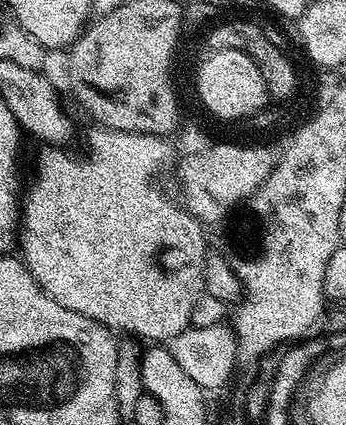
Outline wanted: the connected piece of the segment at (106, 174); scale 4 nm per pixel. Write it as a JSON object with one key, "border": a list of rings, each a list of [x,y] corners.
{"border":[[[90,126],[89,136],[85,139],[85,155],[72,155],[65,147],[42,146],[37,155],[37,164],[33,167],[33,180],[28,180],[21,200],[21,222],[19,224],[19,258],[25,268],[35,277],[35,281],[59,305],[67,309],[75,309],[75,313],[83,313],[83,317],[91,317],[91,321],[102,323],[114,333],[128,333],[145,341],[168,341],[177,334],[187,330],[191,321],[191,309],[195,301],[199,301],[205,289],[205,231],[200,219],[185,210],[176,198],[168,199],[163,188],[157,184],[157,175],[161,175],[169,166],[172,168],[173,147],[170,140],[163,135],[144,135],[143,133],[127,133],[112,131],[109,127]]]}

